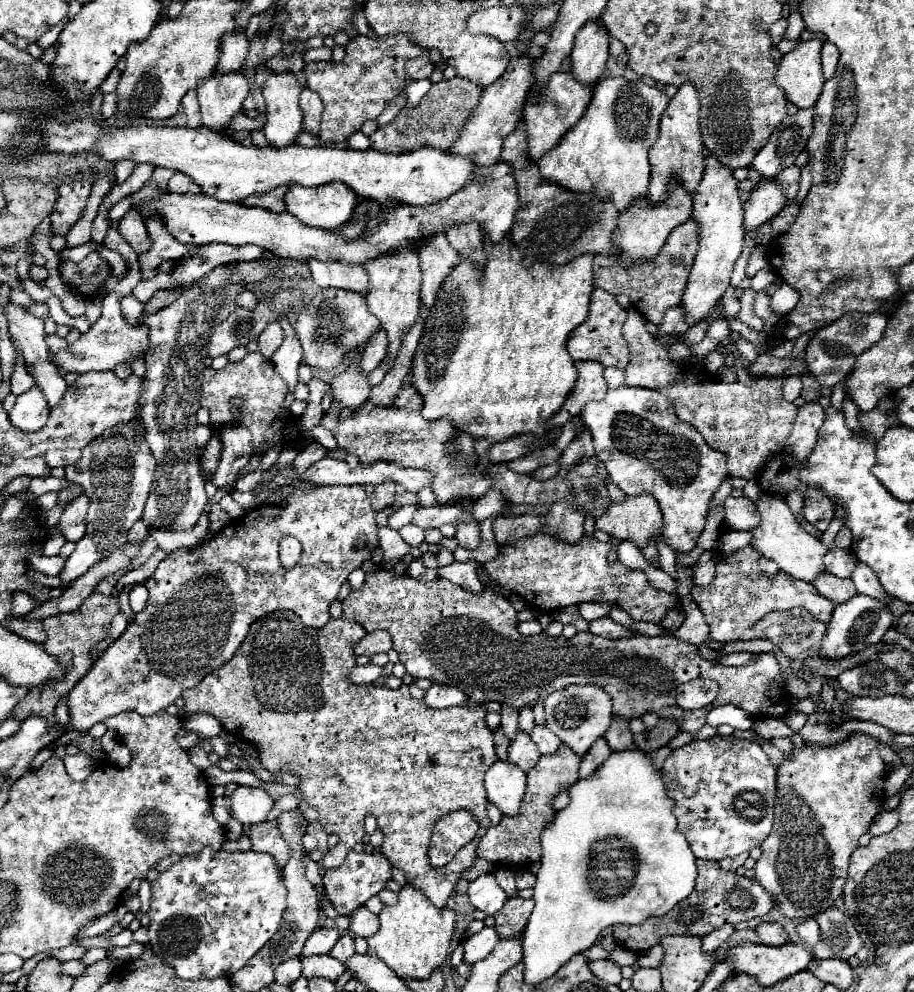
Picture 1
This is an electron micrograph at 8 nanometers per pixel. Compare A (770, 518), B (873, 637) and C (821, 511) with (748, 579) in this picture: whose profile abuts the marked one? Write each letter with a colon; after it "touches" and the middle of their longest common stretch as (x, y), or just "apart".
A: touches (795, 578)
B: touches (830, 615)
C: apart

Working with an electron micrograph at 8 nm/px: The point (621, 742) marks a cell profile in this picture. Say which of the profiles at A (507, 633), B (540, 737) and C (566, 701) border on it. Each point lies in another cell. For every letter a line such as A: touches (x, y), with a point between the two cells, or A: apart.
A: touches (622, 717)
B: apart
C: touches (608, 727)

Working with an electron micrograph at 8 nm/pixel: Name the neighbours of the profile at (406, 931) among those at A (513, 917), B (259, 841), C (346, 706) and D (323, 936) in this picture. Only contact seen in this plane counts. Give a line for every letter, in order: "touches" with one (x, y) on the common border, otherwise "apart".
A: apart
B: apart
C: touches (425, 895)
D: apart

